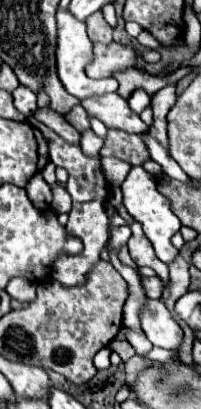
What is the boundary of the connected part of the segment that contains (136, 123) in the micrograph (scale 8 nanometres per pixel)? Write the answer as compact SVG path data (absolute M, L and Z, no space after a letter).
M118 93L84 99L82 107L90 113L90 117L100 119L108 129L120 129L126 133L144 133L148 129L148 125L128 109L128 101Z

